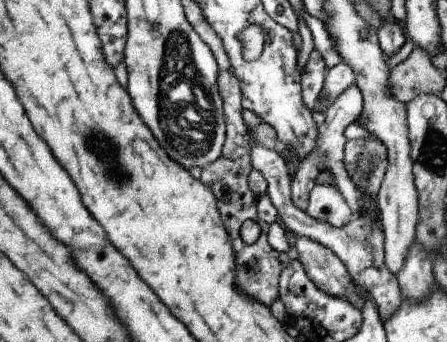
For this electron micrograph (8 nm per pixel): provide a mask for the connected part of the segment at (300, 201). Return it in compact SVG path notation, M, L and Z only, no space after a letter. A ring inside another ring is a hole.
M353 83L348 86L344 91L341 91L339 96L327 108L324 116L325 121L321 127L318 128L318 139L316 142L315 150L312 150L310 155L307 155L302 161L299 161L299 170L294 174L294 181L292 189L294 192L295 206L305 212L310 200L310 192L314 189L315 179L323 170L329 170L335 178L337 188L341 189L343 198L347 201L348 207L353 210L355 214L359 214L362 207L366 204L360 190L354 185L350 179L347 169L344 165L345 151L344 146L347 139L344 136L344 131L352 123L357 122L364 105L364 98L360 88Z

